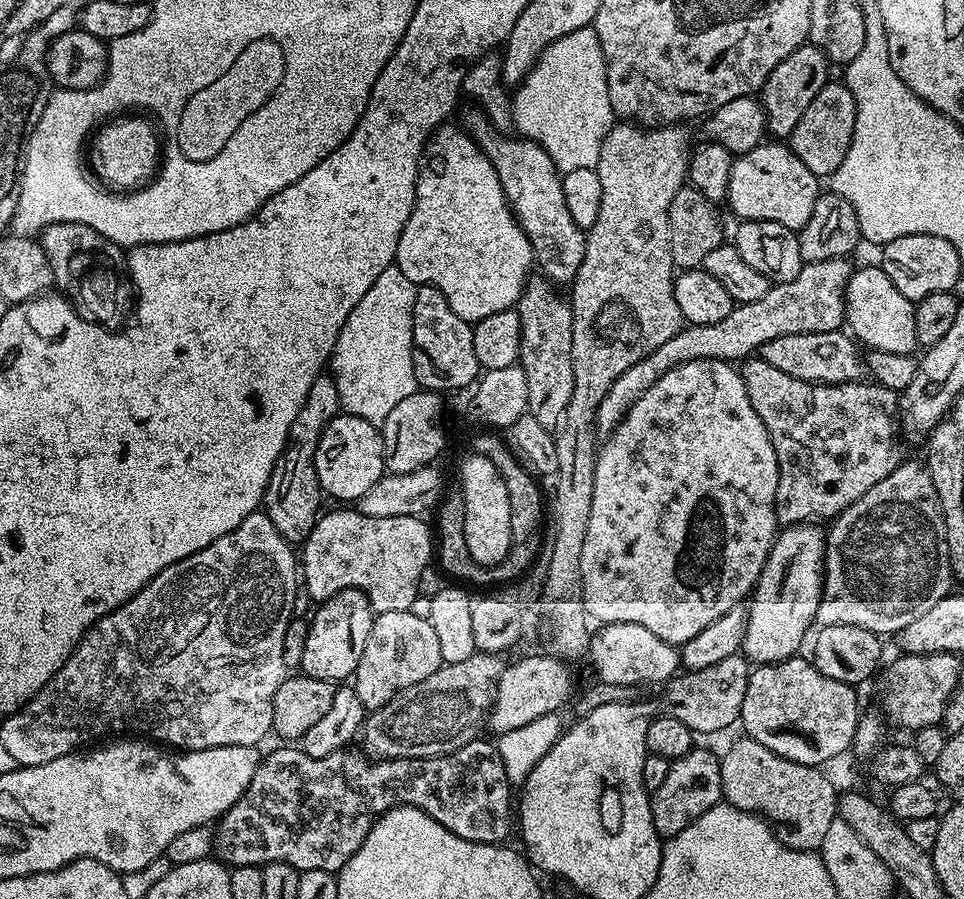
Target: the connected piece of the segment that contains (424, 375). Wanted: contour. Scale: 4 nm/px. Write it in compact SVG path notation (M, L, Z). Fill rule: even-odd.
M421 284L414 298L414 338L412 339L412 357L416 383L429 392L456 392L459 388L475 385L482 369L478 354L474 354L474 334L472 324L458 318L450 310L450 302L433 284Z

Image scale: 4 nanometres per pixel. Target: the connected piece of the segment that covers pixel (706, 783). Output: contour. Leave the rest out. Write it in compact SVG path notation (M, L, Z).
M693 746L684 756L672 760L670 774L663 780L662 786L658 786L658 790L651 793L654 826L661 837L678 834L678 830L686 830L686 826L690 826L694 818L706 814L706 810L721 803L723 794L720 756L708 748Z

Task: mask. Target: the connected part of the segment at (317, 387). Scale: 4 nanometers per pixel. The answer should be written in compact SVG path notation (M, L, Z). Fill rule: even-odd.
M321 374L314 386L310 386L310 394L306 394L306 402L302 402L298 418L294 418L294 426L290 426L284 454L274 466L268 490L264 494L263 511L267 512L270 522L274 522L278 534L282 534L287 544L303 545L314 530L318 513L321 511L320 496L322 497L314 466L314 454L318 450L325 424L329 424L333 418L341 415L341 412L338 386L332 381L331 375Z

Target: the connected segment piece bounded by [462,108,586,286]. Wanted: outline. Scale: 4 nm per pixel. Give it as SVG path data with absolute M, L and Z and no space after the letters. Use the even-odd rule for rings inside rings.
M480 108L466 109L462 128L483 150L486 158L490 158L498 180L502 182L508 205L530 242L535 263L545 272L541 273L553 285L571 285L578 274L578 266L582 266L582 254L586 254L586 232L578 226L578 222L574 222L574 218L570 218L570 209L562 194L562 176L550 154L546 154L544 147L533 140L511 140L511 135L505 134L492 124L492 117L485 109L484 112Z

